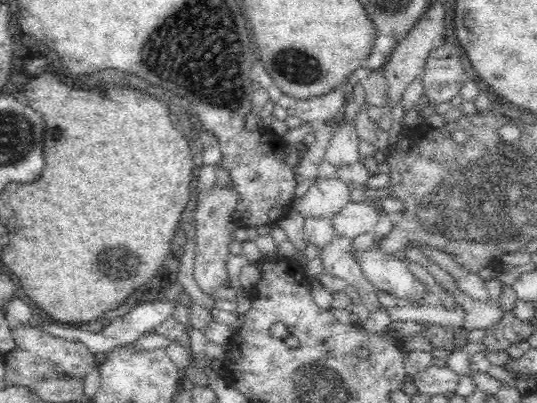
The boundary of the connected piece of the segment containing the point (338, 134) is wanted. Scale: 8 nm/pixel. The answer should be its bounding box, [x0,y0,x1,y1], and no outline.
[324,125,360,169]

